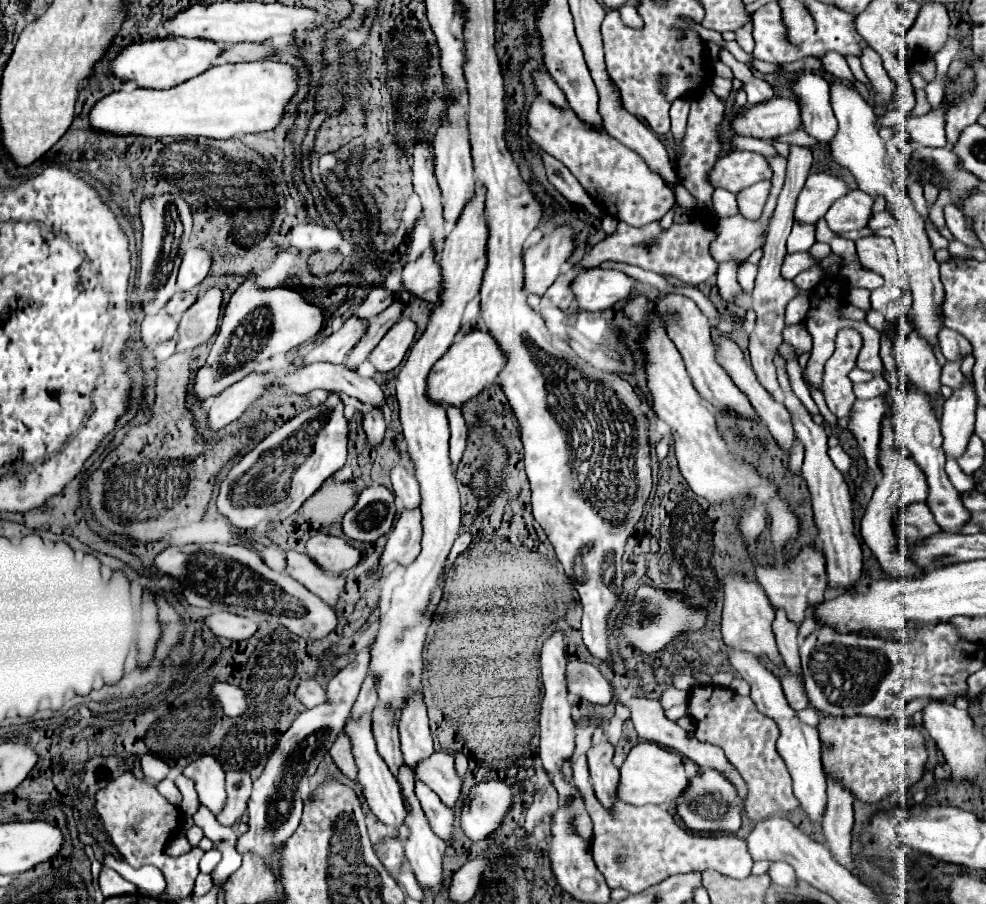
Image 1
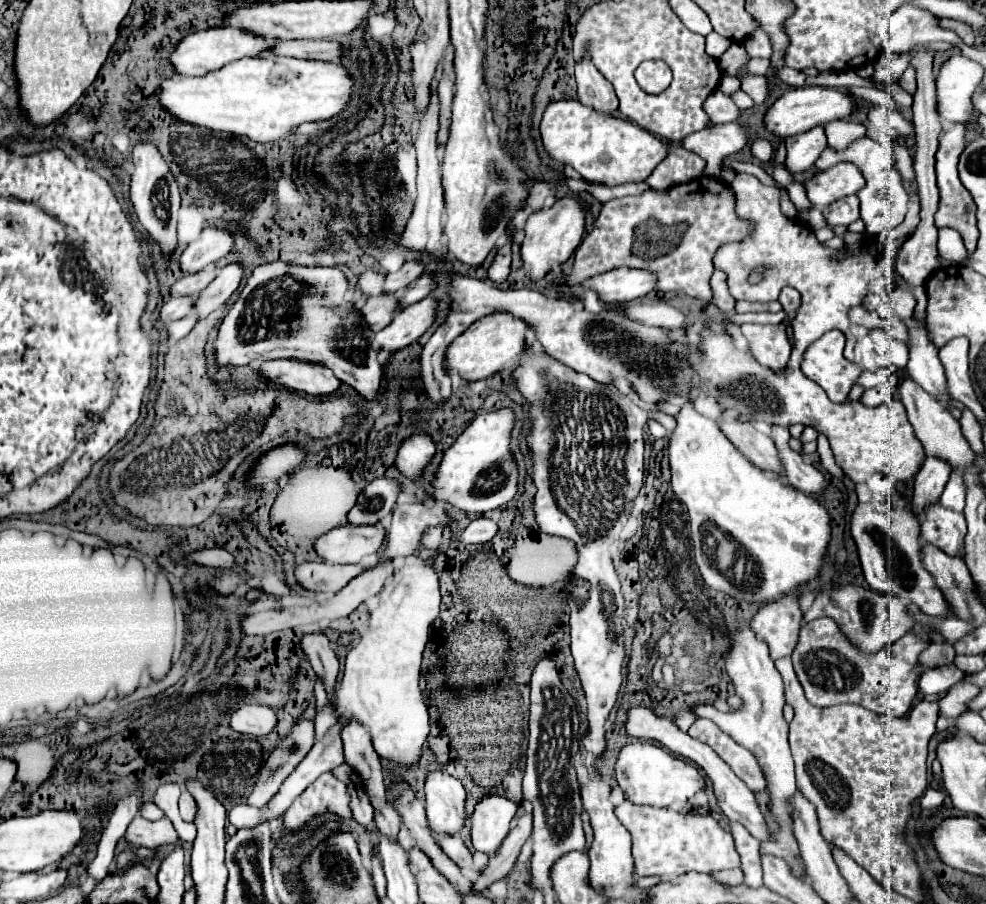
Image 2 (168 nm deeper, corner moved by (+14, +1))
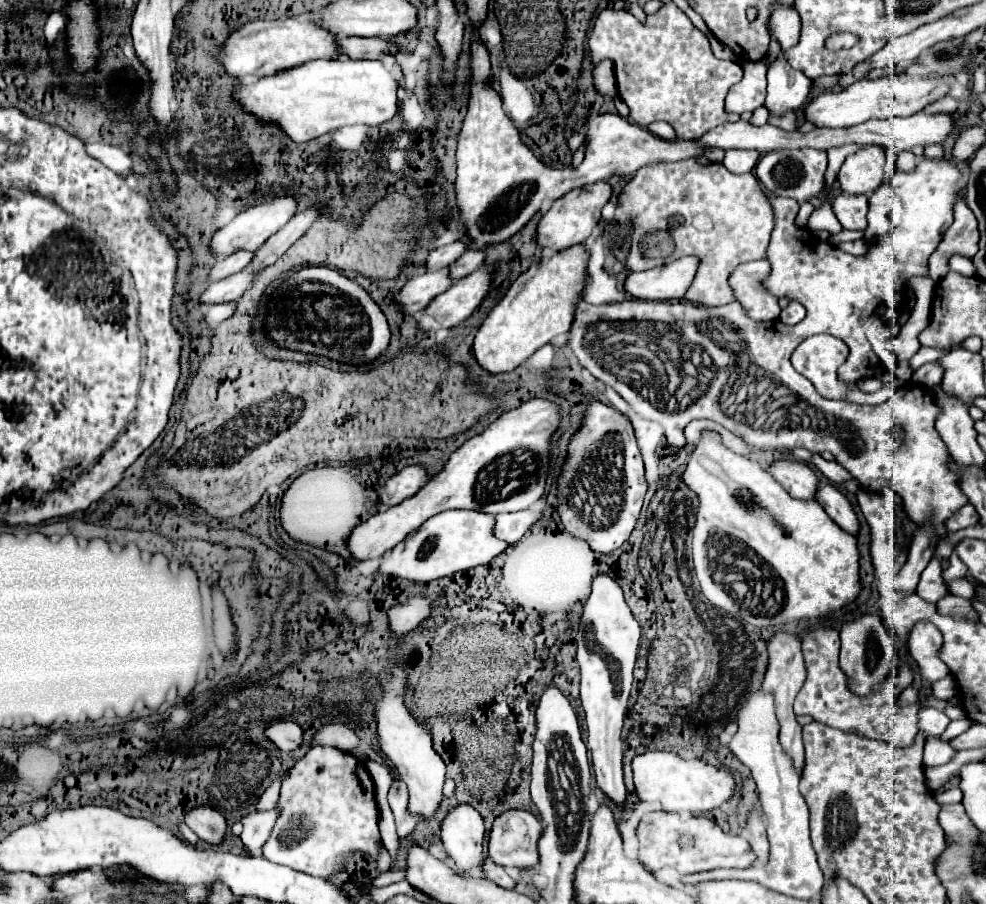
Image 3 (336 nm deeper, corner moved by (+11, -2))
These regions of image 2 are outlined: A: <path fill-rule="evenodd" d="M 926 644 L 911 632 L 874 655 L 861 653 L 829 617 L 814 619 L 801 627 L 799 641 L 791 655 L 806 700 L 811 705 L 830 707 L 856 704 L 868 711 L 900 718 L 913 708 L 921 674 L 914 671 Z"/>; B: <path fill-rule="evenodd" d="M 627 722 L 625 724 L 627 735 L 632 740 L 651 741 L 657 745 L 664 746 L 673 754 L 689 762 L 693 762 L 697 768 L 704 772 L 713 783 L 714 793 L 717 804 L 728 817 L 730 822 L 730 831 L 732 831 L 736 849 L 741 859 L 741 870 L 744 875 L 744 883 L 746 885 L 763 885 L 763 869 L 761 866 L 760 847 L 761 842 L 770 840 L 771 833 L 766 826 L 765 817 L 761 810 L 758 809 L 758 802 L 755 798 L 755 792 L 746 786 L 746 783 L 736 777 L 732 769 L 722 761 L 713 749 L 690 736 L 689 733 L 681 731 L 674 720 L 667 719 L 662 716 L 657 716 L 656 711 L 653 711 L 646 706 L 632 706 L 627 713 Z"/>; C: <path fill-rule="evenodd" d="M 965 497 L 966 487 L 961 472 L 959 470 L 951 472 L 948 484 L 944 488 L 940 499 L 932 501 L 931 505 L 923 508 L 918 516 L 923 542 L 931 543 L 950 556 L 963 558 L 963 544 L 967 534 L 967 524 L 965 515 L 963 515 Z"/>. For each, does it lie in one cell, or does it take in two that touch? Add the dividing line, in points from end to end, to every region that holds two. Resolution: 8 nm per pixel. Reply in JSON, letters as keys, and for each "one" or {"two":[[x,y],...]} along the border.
{"A":"one","B":{"two":[[730,822],[739,822],[755,838],[761,841]]},"C":{"two":[[938,500],[943,506],[962,514]]}}

